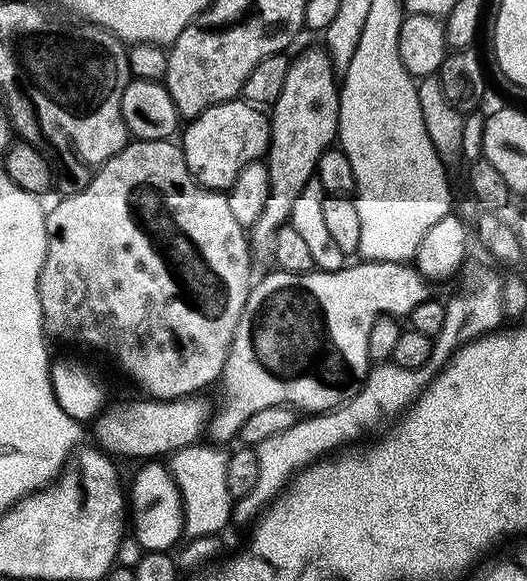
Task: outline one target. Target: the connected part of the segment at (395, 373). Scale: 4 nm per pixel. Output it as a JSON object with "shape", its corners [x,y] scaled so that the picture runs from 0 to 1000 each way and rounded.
{"shape":[[[746,621],[719,623],[700,637],[691,664],[664,688],[619,711],[567,719],[546,738],[493,761],[484,768],[490,790],[486,835],[465,855],[442,864],[438,898],[444,904],[474,904],[545,840],[548,828],[571,807],[624,781],[619,778],[639,775],[651,759],[668,759],[712,738],[727,740],[738,728],[750,726],[820,657],[822,644],[812,640],[810,633],[755,632]]]}

